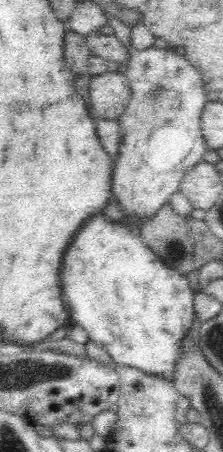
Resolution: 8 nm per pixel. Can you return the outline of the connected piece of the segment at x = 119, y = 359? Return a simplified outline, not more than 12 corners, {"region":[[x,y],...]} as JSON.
{"region":[[100,211],[62,255],[71,320],[174,378],[195,295]]}

